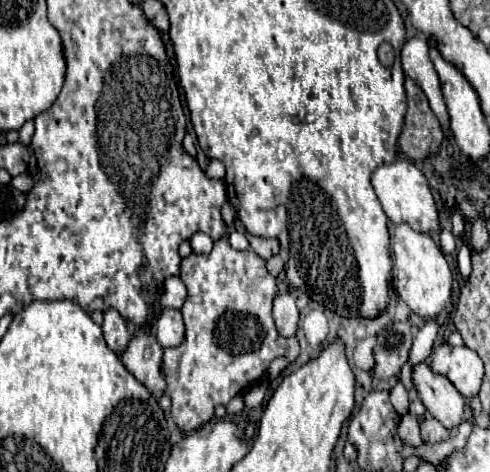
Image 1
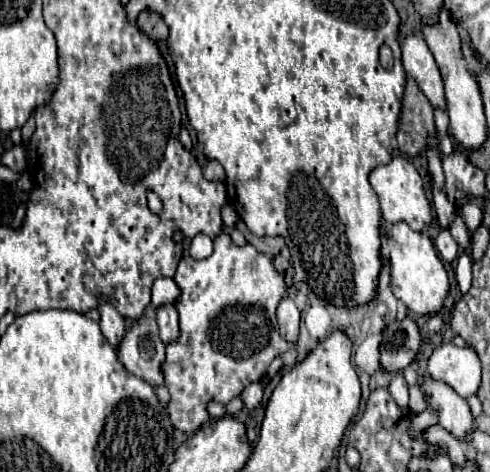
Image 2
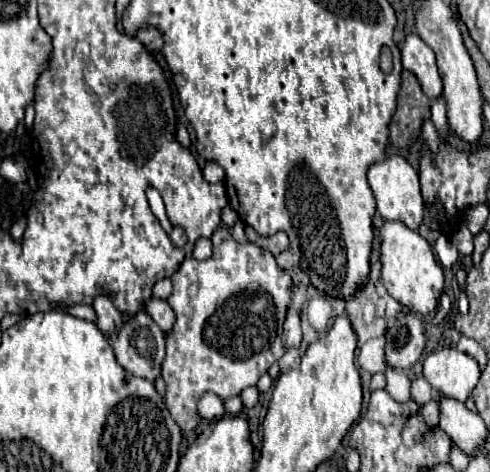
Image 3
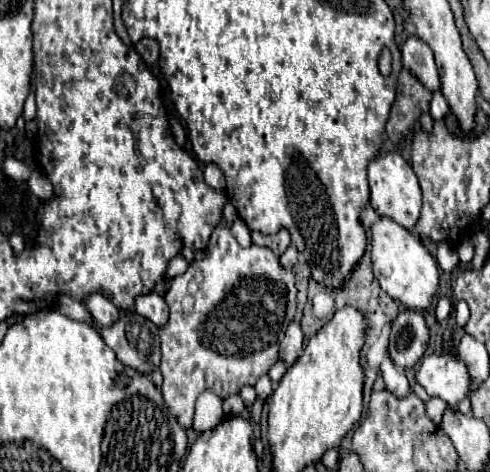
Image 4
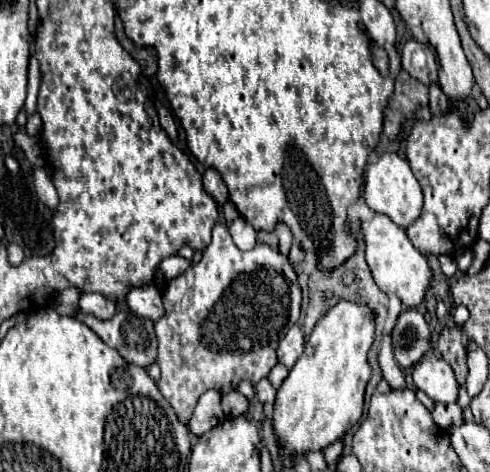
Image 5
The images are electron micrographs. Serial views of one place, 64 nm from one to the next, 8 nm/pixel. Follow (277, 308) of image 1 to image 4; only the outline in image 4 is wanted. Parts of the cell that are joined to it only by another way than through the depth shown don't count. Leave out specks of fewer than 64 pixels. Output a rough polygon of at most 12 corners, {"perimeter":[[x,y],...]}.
{"perimeter":[[296,320],[286,328],[280,360],[294,362],[302,354],[302,328]]}

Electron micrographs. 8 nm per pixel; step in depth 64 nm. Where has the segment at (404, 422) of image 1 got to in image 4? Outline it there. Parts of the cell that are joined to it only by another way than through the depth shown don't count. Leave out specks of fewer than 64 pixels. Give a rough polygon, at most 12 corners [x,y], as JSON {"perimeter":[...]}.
{"perimeter":[[440,398],[426,402],[426,416],[440,424],[448,404]]}

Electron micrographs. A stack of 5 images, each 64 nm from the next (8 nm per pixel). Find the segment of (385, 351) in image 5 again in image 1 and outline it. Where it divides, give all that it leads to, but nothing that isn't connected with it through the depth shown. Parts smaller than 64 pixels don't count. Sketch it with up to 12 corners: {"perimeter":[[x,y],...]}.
{"perimeter":[[398,382],[390,390],[390,402],[402,416],[408,412],[408,392]]}

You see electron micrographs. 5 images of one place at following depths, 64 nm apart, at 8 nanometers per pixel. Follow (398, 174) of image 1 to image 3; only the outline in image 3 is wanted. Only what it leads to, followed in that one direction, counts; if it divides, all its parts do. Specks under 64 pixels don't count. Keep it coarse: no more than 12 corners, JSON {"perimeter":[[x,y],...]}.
{"perimeter":[[402,156],[370,166],[384,220],[418,230],[426,206],[418,172]]}

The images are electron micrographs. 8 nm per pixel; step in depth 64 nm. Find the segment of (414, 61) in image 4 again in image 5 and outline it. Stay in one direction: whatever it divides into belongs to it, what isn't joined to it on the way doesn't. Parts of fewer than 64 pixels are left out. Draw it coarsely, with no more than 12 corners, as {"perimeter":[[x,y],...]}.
{"perimeter":[[408,40],[402,68],[426,86],[438,82],[434,52]]}

